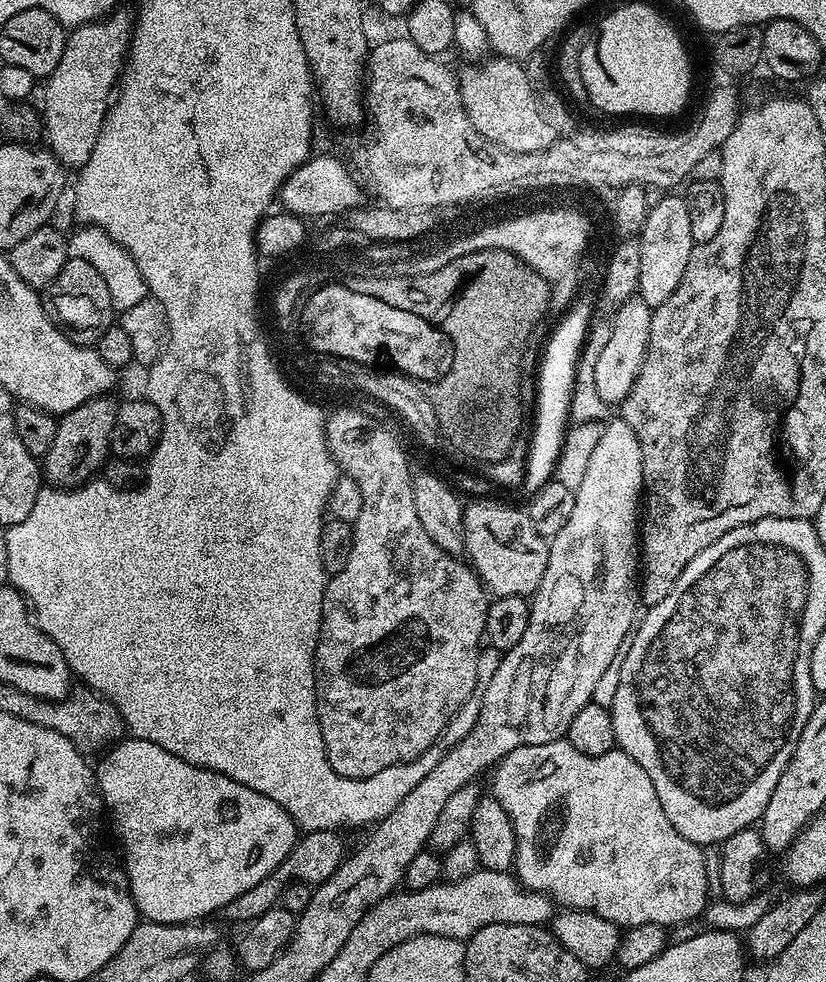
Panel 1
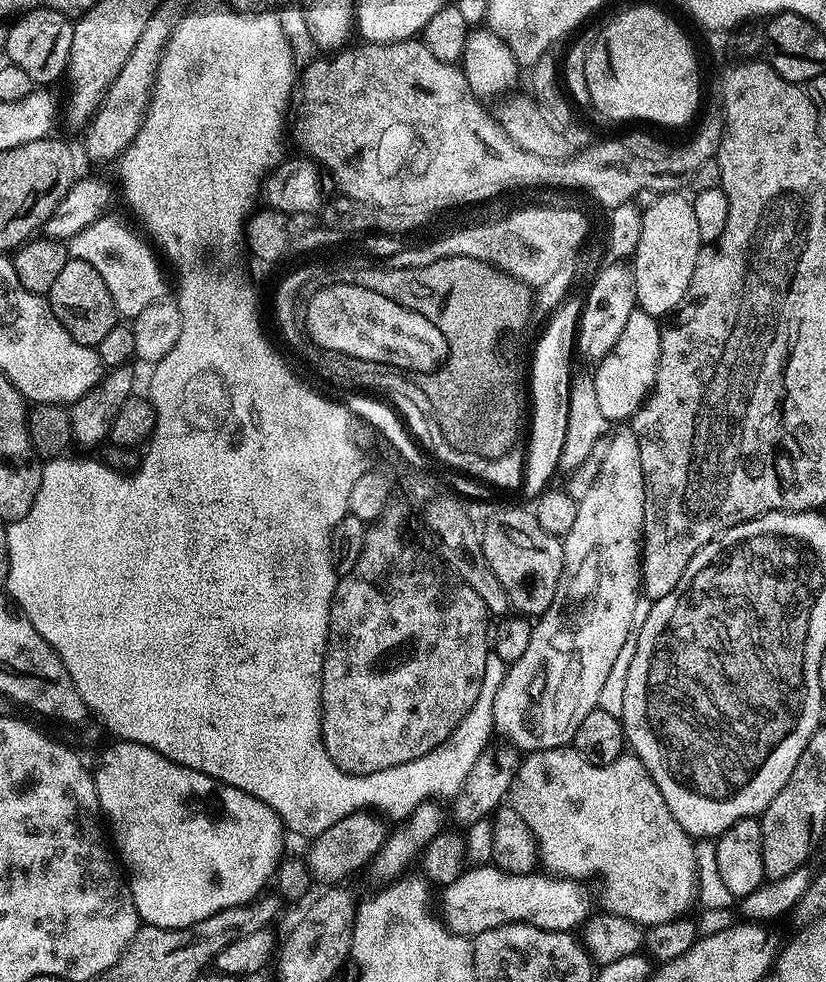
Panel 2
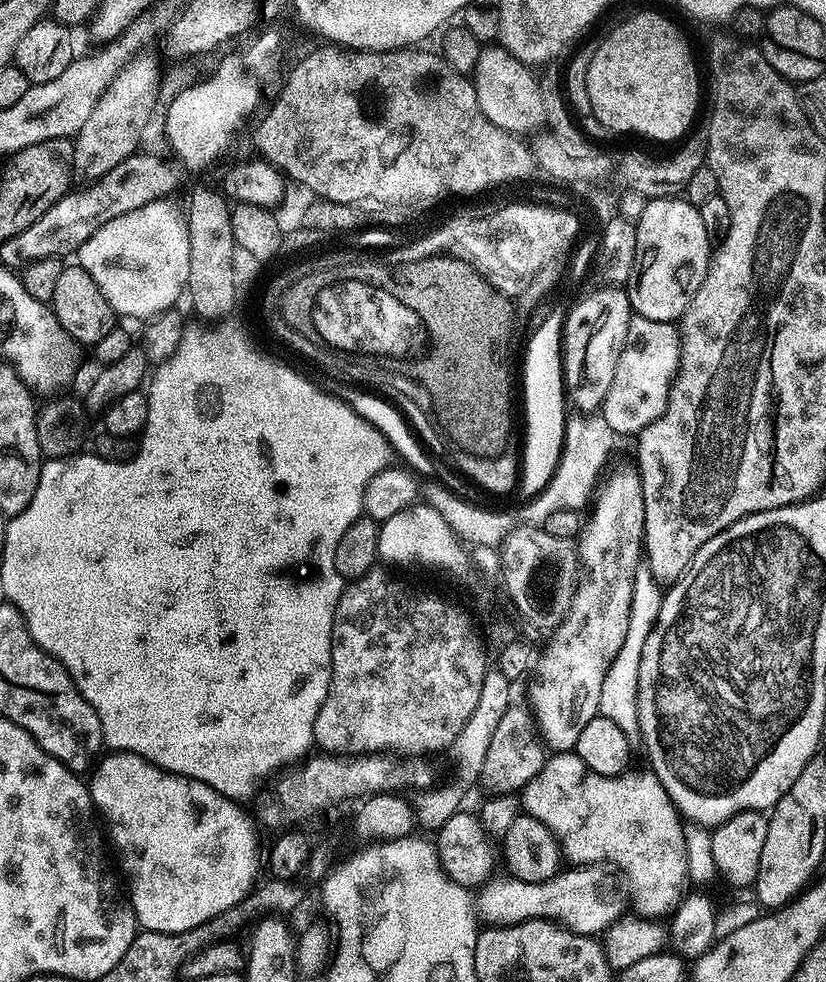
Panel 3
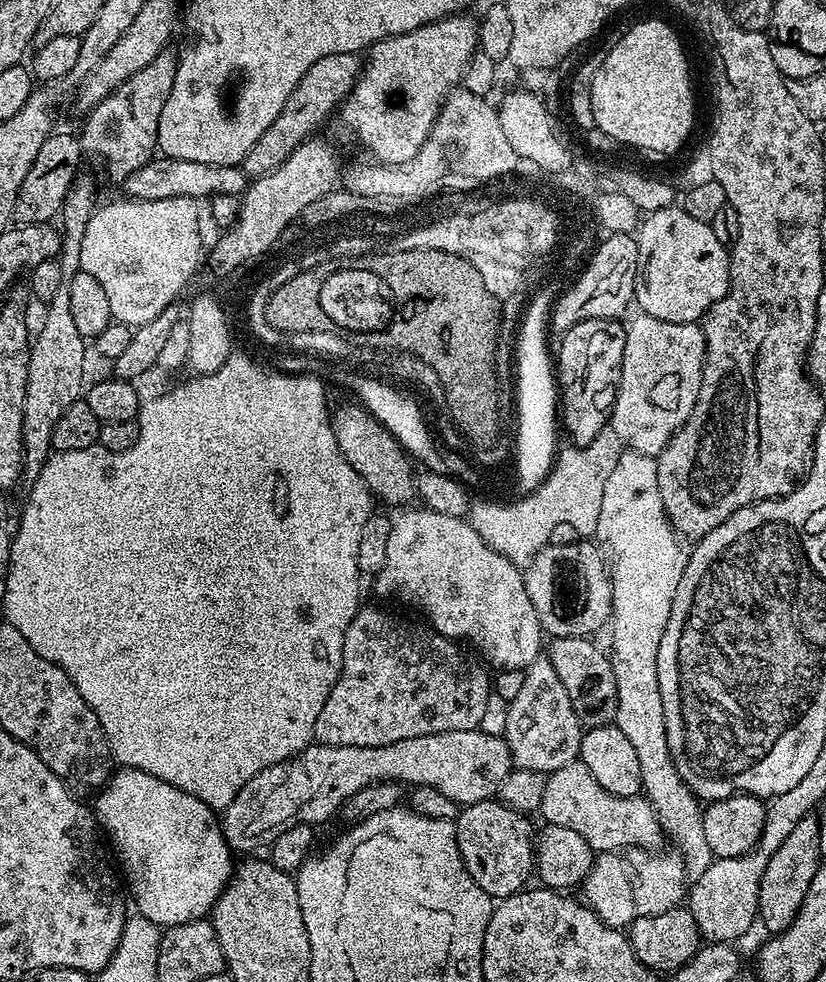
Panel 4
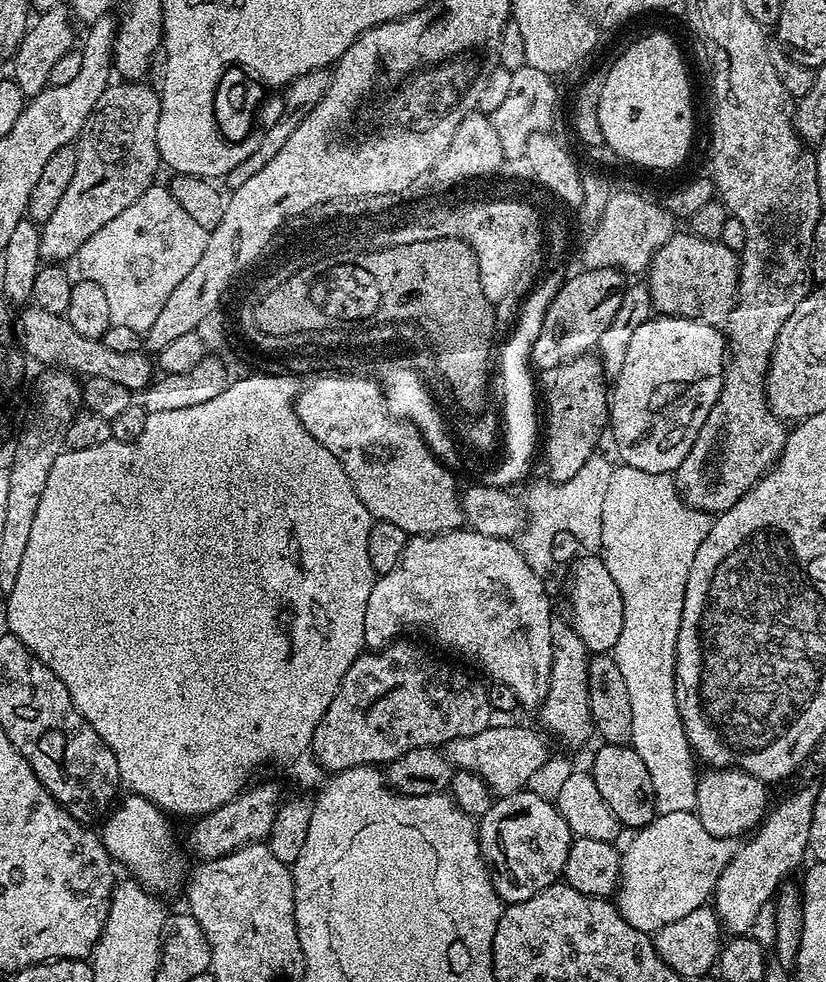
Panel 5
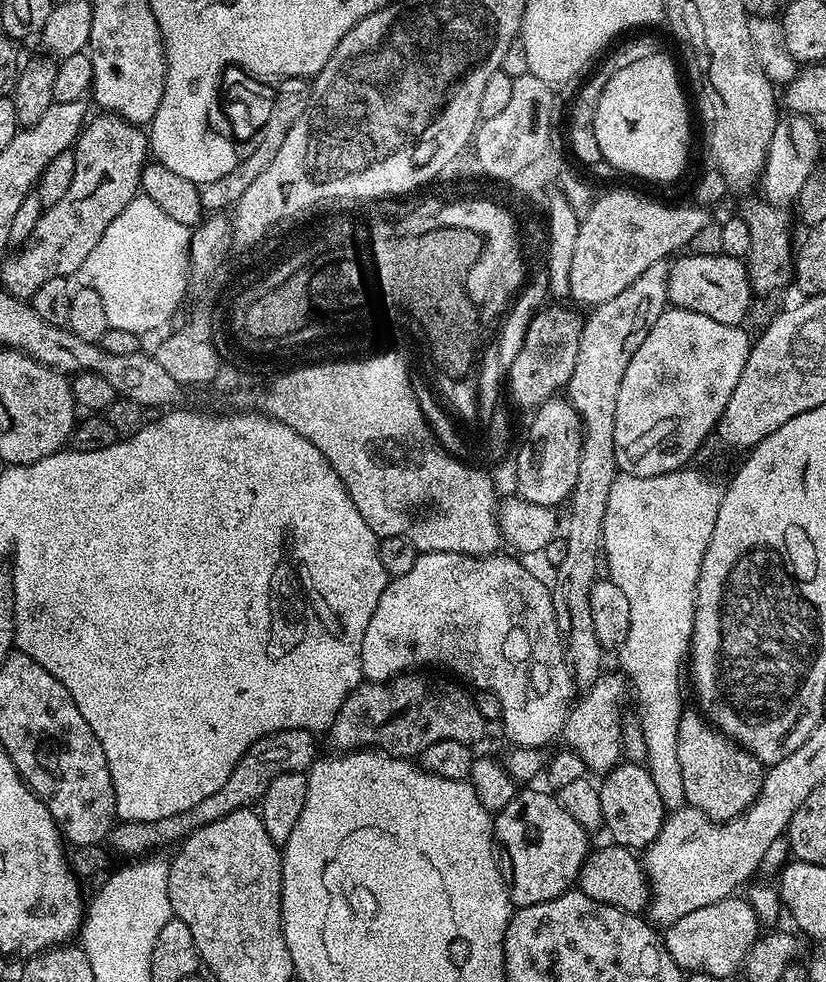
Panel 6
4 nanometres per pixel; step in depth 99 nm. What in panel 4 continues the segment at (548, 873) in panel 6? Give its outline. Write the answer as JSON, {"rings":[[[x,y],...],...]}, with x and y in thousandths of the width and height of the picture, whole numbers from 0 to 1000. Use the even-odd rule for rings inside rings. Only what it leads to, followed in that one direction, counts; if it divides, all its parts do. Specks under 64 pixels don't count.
{"rings":[[[600,813],[561,820],[556,829],[552,830],[550,836],[552,856],[554,866],[559,870],[559,878],[569,890],[569,894],[574,894],[574,898],[579,898],[579,902],[584,902],[584,906],[588,906],[588,910],[594,912],[597,918],[608,918],[631,907],[638,901],[637,896],[645,891],[649,845],[648,842],[644,843],[640,835],[643,834],[636,828],[623,826],[614,819],[605,818]]]}

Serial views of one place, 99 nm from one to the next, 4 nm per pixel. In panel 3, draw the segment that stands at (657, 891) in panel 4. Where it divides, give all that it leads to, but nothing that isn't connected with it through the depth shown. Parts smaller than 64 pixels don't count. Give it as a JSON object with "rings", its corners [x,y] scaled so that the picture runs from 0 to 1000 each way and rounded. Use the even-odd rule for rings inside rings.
{"rings":[[[725,879],[692,882],[661,898],[632,898],[623,894],[597,894],[579,908],[579,933],[587,942],[609,943],[632,937],[671,937],[706,953],[736,948],[745,937],[757,932],[751,912],[736,901],[736,888]]]}

